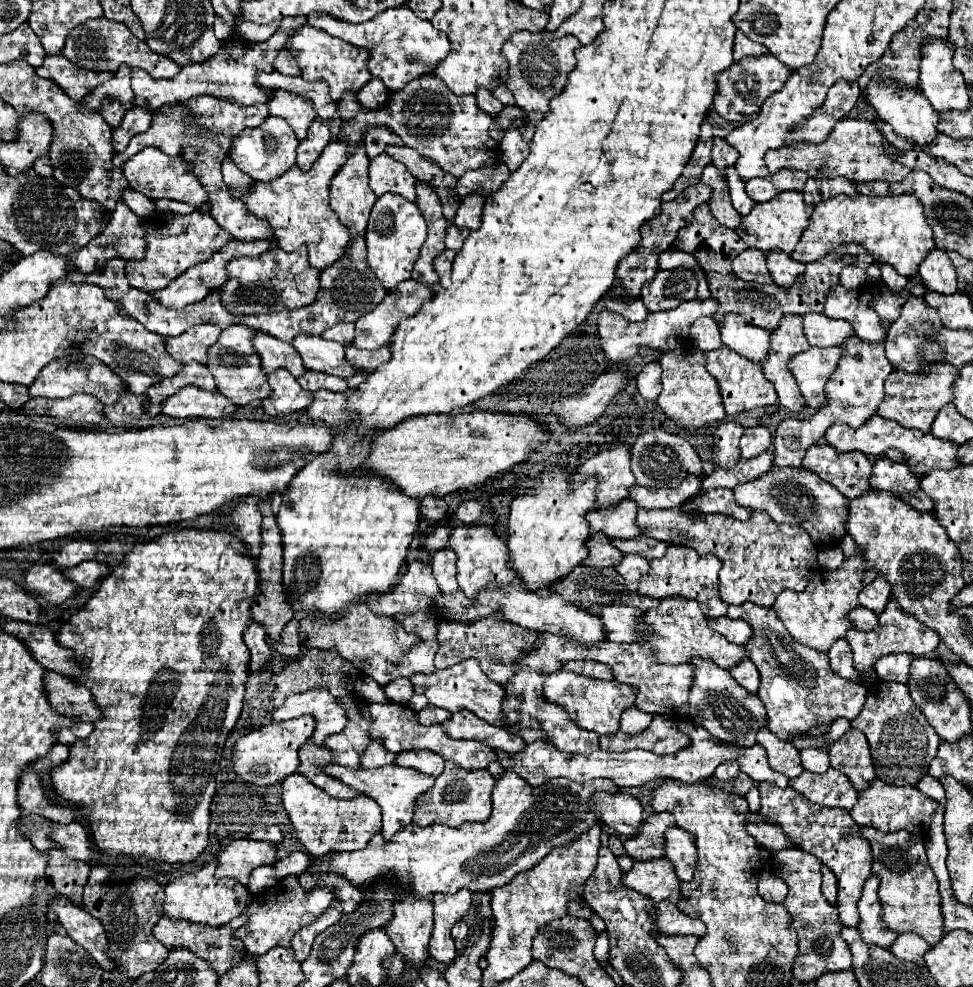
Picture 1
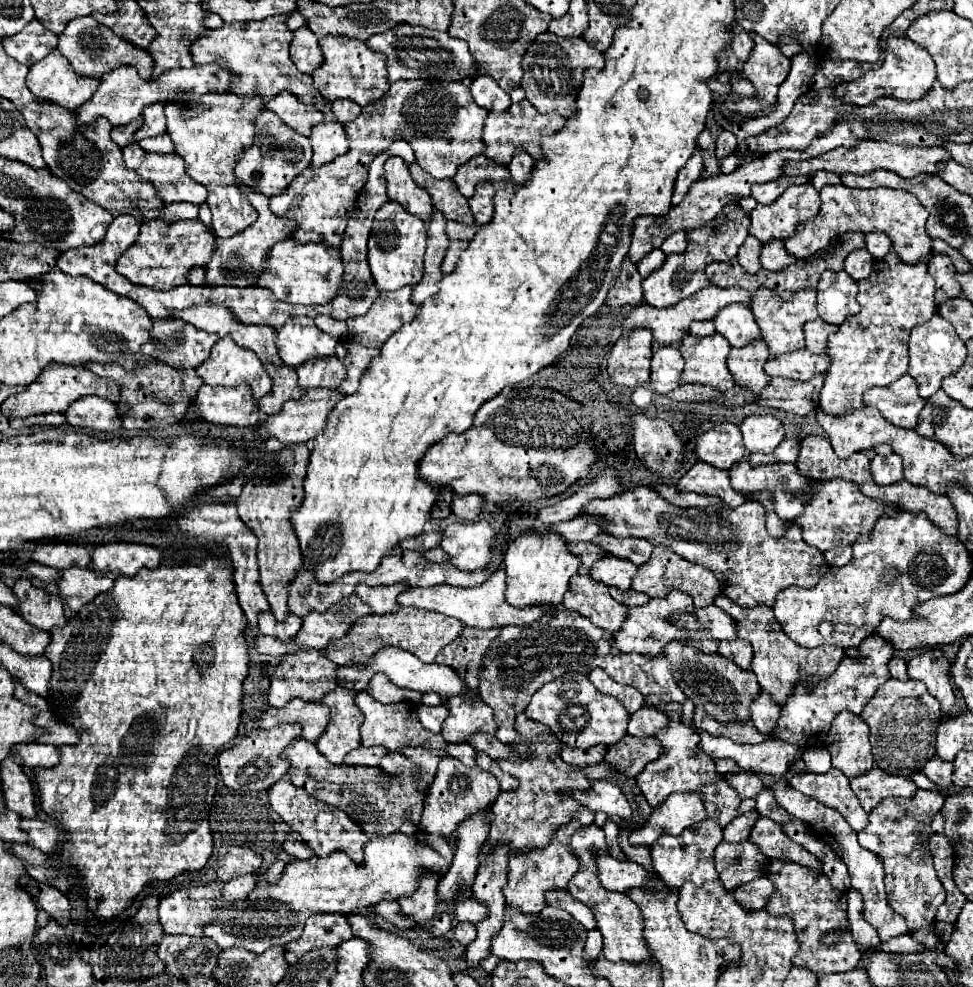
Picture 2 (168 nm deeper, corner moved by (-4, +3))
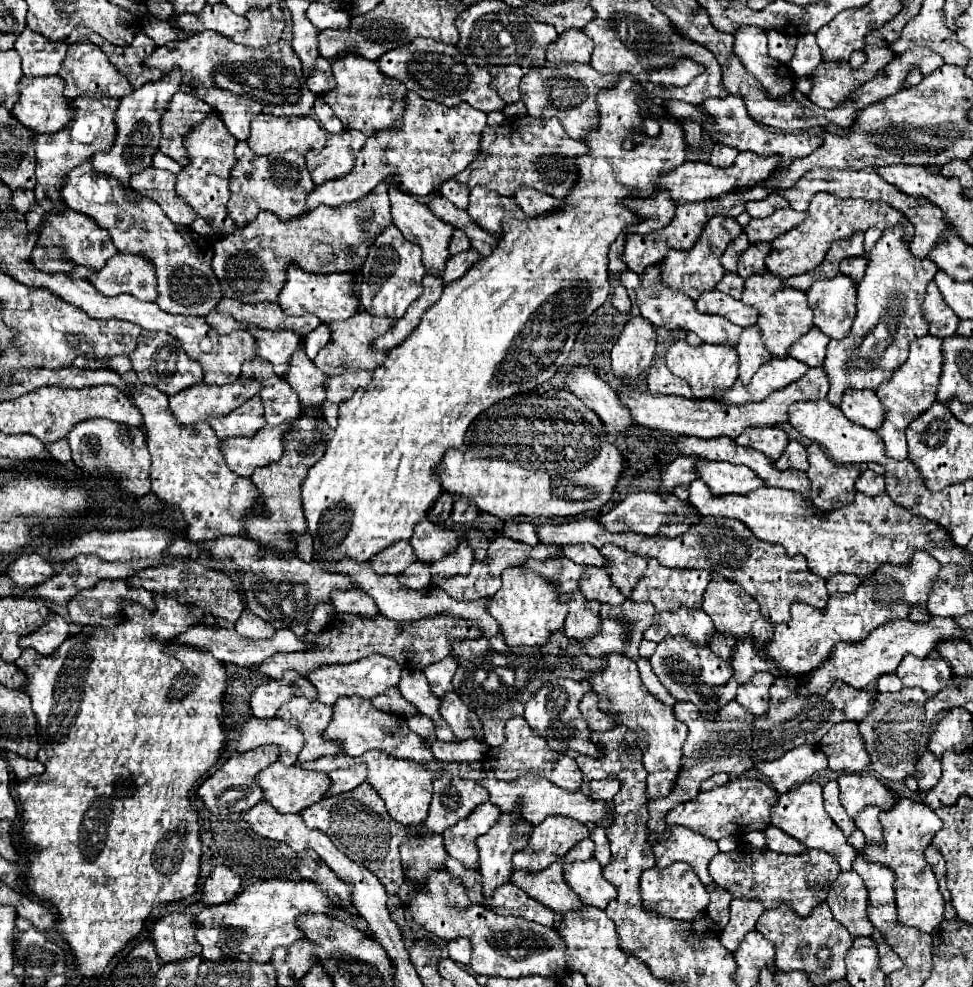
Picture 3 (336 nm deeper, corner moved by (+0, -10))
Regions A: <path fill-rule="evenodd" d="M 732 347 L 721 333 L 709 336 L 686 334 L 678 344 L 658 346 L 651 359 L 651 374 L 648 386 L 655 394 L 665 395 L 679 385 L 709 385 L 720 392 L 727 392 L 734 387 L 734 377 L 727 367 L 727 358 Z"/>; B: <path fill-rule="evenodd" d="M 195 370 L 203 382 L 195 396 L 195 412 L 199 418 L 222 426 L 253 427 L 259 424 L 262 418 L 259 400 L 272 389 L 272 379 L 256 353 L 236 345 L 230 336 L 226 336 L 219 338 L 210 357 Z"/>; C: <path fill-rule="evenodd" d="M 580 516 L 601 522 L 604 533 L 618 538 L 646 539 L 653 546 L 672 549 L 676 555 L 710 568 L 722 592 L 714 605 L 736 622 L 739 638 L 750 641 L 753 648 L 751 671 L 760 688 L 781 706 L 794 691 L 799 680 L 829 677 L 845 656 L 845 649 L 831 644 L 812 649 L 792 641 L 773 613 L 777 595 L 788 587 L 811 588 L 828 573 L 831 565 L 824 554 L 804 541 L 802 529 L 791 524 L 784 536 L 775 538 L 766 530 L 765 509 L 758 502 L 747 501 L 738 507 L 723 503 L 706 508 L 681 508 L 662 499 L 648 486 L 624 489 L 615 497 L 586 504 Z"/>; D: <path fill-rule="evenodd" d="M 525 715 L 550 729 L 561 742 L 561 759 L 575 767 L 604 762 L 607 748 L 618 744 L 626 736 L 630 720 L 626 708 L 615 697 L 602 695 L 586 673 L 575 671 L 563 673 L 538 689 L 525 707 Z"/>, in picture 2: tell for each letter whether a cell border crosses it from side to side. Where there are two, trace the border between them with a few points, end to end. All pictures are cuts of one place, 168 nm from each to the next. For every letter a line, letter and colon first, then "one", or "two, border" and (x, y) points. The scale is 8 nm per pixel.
A: two, border (678, 345), (679, 353), (684, 361), (679, 384)
B: two, border (203, 384), (233, 387), (246, 383), (250, 387), (252, 395), (258, 400)
C: two, border (722, 592), (741, 606), (764, 605), (772, 608)
D: two, border (561, 744), (564, 743), (579, 748), (603, 745), (606, 748)

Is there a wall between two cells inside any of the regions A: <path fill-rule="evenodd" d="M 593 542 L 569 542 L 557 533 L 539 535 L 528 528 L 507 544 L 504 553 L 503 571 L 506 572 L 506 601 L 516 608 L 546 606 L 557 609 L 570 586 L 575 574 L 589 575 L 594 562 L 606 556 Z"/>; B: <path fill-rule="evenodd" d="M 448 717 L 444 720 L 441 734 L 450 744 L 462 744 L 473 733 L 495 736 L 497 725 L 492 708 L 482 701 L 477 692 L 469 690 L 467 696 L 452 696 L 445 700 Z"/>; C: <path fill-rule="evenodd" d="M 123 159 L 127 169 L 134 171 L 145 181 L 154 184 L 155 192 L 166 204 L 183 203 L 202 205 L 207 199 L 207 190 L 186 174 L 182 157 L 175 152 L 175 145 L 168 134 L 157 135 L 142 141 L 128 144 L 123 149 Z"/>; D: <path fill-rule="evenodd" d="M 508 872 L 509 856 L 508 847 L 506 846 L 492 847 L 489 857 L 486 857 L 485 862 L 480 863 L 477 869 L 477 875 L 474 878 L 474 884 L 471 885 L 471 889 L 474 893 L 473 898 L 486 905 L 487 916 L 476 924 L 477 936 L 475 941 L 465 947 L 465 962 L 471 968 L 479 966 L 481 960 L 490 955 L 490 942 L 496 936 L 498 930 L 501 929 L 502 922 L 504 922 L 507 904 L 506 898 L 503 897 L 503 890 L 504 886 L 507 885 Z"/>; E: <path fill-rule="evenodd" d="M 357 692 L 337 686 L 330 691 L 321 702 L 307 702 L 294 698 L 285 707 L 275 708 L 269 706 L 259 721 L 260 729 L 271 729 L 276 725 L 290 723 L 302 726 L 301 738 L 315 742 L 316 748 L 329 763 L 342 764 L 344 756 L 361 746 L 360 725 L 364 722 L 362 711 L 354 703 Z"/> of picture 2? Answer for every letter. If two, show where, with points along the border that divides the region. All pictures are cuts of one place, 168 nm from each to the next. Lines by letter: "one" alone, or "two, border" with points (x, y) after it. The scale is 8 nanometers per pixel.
A: two, border (568, 543), (566, 547), (580, 562), (577, 573)
B: one
C: two, border (136, 143), (147, 151), (174, 152)
D: one
E: two, border (320, 703), (326, 706), (329, 710), (329, 715), (326, 726), (316, 742)

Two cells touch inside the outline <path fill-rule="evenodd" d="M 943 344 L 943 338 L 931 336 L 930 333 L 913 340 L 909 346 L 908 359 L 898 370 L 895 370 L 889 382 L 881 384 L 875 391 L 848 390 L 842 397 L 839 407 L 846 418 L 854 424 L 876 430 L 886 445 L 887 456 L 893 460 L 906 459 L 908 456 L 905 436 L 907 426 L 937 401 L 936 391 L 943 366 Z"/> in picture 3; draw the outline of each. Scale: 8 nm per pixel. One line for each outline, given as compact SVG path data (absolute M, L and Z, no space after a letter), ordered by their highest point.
M930 333L927 336L913 340L909 346L909 355L906 362L898 370L895 370L889 382L881 384L875 390L875 394L879 396L880 401L888 410L882 427L878 428L876 432L886 445L887 456L890 456L893 460L906 459L908 456L907 438L905 436L907 426L914 418L931 408L937 401L936 391L943 366L943 344L943 338L931 336Z
M870 389L848 390L839 407L848 420L870 430L882 427L888 413L879 396Z

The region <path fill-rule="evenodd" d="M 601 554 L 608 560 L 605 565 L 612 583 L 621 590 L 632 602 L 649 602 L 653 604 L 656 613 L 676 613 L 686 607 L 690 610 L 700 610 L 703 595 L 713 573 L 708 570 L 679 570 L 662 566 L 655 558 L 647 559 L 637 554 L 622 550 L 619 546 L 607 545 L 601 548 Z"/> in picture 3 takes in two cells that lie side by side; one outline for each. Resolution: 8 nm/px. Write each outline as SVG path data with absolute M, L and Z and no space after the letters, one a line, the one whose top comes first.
M614 545L602 547L601 554L608 560L605 568L610 574L612 583L622 594L629 597L632 587L636 586L645 572L647 557L638 556Z
M655 558L647 559L647 567L643 576L638 580L636 586L632 587L631 595L628 597L632 602L649 602L653 604L656 613L676 613L677 610L686 607L690 610L700 610L703 603L703 595L713 573L708 570L679 570L662 566Z

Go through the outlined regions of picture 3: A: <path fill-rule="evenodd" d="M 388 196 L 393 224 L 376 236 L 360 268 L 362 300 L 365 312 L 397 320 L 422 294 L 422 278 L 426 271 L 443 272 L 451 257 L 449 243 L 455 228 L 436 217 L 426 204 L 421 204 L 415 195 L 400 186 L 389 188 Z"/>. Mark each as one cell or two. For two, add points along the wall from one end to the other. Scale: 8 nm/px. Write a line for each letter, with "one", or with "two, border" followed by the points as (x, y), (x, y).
A: two, border (393, 222), (393, 225), (404, 237), (420, 248), (420, 259), (427, 270)

